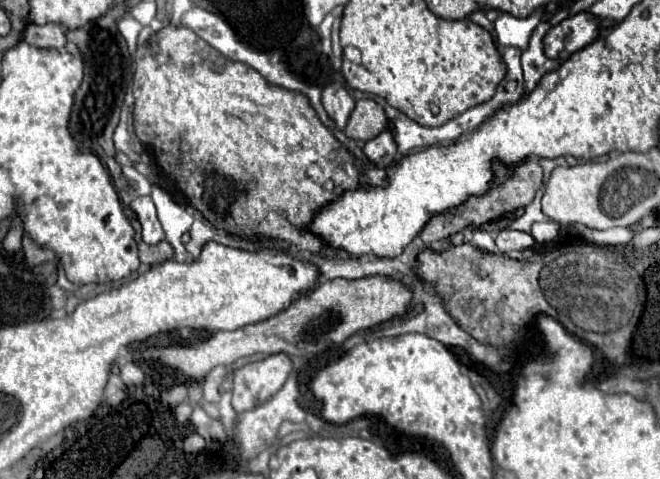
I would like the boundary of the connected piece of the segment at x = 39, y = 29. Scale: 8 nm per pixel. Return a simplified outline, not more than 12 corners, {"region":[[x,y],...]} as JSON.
{"region":[[29,23],[23,41],[61,49],[65,33],[55,23]]}

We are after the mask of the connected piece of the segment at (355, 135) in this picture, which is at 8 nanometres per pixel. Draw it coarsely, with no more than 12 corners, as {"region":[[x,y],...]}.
{"region":[[359,99],[345,133],[369,141],[387,127],[373,99]]}

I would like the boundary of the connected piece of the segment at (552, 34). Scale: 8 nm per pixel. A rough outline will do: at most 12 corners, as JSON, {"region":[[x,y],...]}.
{"region":[[589,11],[563,19],[543,37],[545,55],[565,61],[599,37]]}

